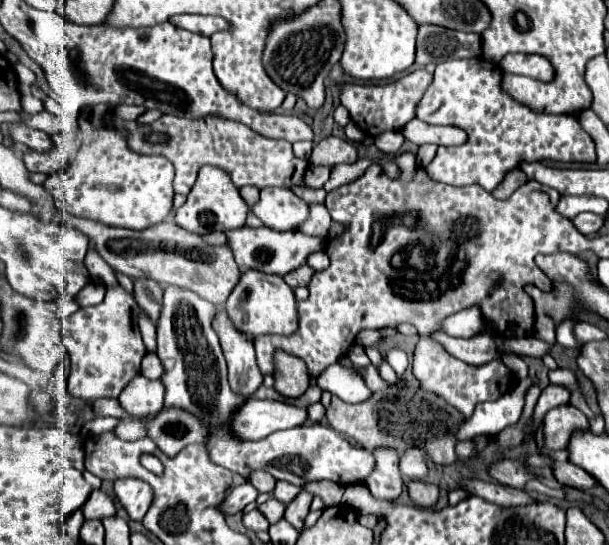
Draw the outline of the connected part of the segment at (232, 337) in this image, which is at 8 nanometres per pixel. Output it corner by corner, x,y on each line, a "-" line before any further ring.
219,312
213,322
215,332
219,334
223,354
229,362
229,386
235,394
241,394
243,398
251,398
257,388
263,384
263,374
257,366
255,350
247,334
241,334
235,330
231,320
225,312

